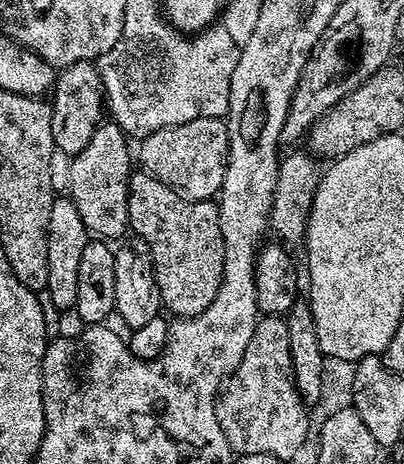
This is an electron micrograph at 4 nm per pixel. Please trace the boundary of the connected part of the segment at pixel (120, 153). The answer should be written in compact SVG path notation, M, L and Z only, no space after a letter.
M112 119L106 120L97 126L95 135L83 147L83 151L72 154L69 165L69 190L67 196L73 201L75 208L79 211L83 225L89 235L97 239L104 239L106 242L113 243L116 237L124 238L130 232L129 227L129 179L131 168L129 164L134 164L135 157L129 154L130 138L126 136L124 130Z

